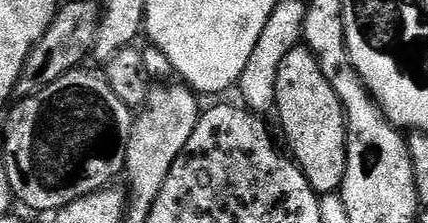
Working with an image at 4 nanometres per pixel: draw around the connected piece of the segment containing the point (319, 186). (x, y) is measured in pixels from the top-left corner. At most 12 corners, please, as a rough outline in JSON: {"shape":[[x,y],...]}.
{"shape":[[317,57],[277,69],[286,150],[322,197],[343,186],[347,118]]}

